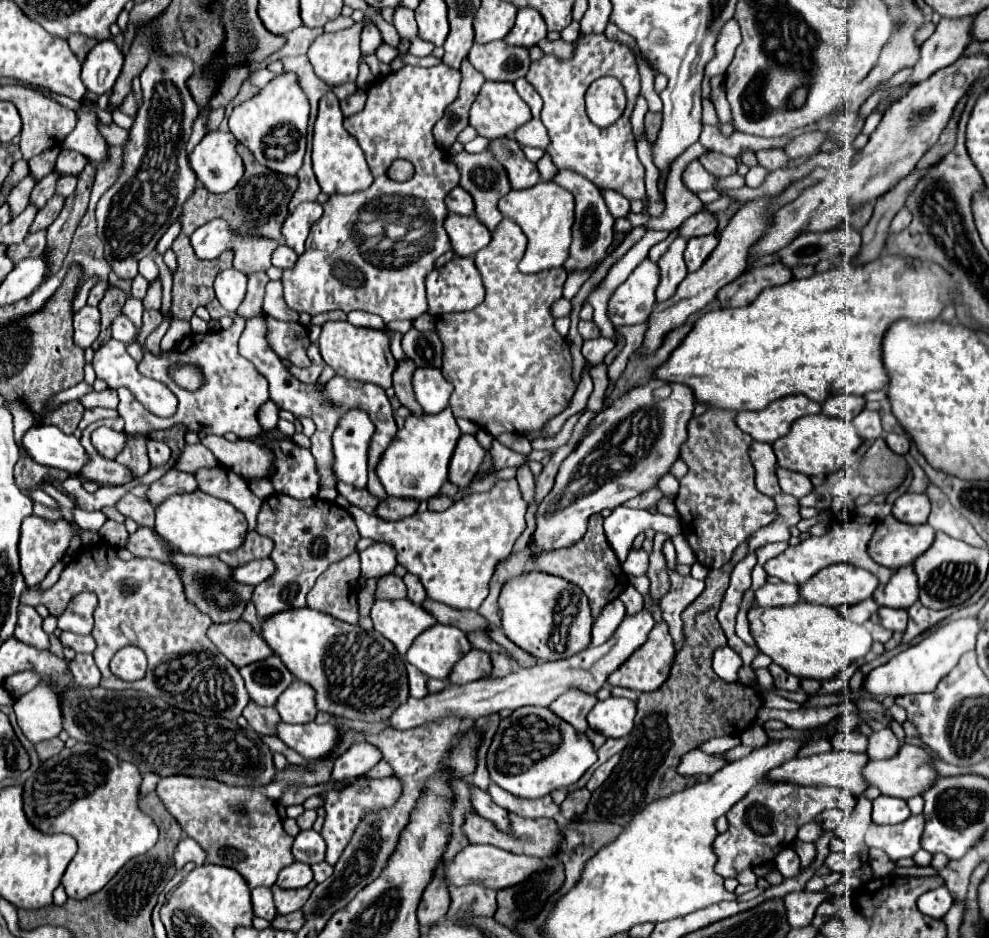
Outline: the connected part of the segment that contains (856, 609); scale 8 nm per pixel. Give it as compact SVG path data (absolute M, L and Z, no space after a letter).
M869 598L869 600L863 600L863 602L859 602L859 604L853 604L853 606L841 606L841 608L837 608L839 612L841 612L841 616L843 618L847 618L847 620L851 620L851 622L857 622L857 624L863 624L863 622L867 622L877 610L879 610L881 606L873 600L873 598Z

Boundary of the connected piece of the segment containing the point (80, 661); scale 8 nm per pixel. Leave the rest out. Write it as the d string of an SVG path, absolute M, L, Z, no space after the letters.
M77 654L73 660L69 660L69 676L71 684L77 688L99 686L101 672L93 660L93 654Z

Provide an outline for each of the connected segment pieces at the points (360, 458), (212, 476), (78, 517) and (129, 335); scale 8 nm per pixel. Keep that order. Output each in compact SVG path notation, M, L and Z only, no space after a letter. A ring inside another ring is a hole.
M351 410L347 412L345 418L341 418L335 434L333 434L333 448L335 448L335 476L339 482L351 484L357 490L365 488L367 484L367 446L373 436L373 424L369 416L361 410Z
M223 466L215 468L199 468L197 470L197 482L199 488L215 498L231 502L235 508L239 508L249 524L249 530L255 530L257 526L257 514L261 508L261 500L251 492L249 484L241 480L235 472Z
M74 507L72 512L74 521L82 530L99 532L107 521L107 517L102 511L88 512Z
M117 316L117 318L113 320L111 332L113 332L113 338L115 338L115 340L121 340L123 344L129 344L129 342L133 340L133 336L135 336L135 328L133 328L131 320L125 318L125 316Z

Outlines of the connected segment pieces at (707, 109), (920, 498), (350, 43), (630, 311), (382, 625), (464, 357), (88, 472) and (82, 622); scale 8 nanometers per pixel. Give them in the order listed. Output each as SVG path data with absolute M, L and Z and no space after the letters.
M702 99L702 122L703 124L709 124L718 127L720 122L717 118L714 105L709 100Z
M905 492L895 500L891 514L905 524L925 524L929 516L929 498L925 494Z
M365 18L347 30L321 34L311 44L307 56L313 64L313 70L329 86L355 82L357 66L361 60L361 48L359 48L361 32L367 24L373 24L373 22Z
M643 260L631 276L617 286L609 298L607 316L615 328L645 322L655 306L655 288L659 284L657 264Z
M407 598L375 600L371 610L371 620L375 624L375 630L383 634L389 642L393 642L401 658L405 658L409 646L421 632L437 624L431 612L427 612L419 604L413 604Z
M505 218L495 228L489 246L475 254L475 266L481 272L483 284L487 288L485 300L469 312L445 314L435 322L435 332L443 342L441 372L445 380L455 386L449 406L455 418L467 418L475 422L491 436L505 432L543 432L545 424L567 408L571 396L577 390L577 380L573 378L573 358L567 340L553 328L551 316L551 306L563 296L567 272L562 267L532 275L521 274L517 266L525 254L525 248L527 236L523 236L523 230L517 222Z
M121 416L113 418L113 420L101 420L101 422L95 422L91 426L87 426L83 430L83 436L81 436L81 444L89 456L89 462L75 474L79 478L85 478L85 480L93 480L93 482L99 482L99 484L111 484L111 486L119 486L119 484L129 484L133 482L133 476L129 476L129 472L125 472L125 468L121 468L121 464L117 464L115 460L105 460L101 456L97 456L95 448L91 446L91 432L99 426L109 426L113 430L123 430L123 424L125 420Z
M91 592L75 596L67 606L67 610L59 616L59 628L69 630L73 634L91 634L95 604L97 598Z

